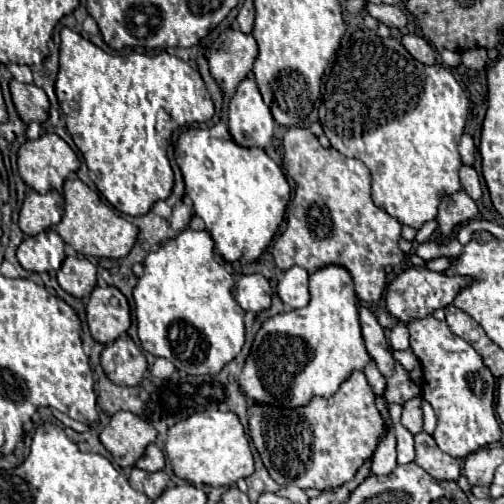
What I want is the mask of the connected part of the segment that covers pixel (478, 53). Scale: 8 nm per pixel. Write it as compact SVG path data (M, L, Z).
M472 48L462 52L462 64L470 70L482 70L486 64L486 50L484 48Z

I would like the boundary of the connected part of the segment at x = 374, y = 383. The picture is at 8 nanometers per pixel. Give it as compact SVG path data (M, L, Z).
M374 362L368 364L364 368L364 374L366 374L366 378L368 378L368 382L370 382L372 390L374 390L374 396L382 396L384 390L386 390L386 380L384 380L382 372L376 368L376 364Z

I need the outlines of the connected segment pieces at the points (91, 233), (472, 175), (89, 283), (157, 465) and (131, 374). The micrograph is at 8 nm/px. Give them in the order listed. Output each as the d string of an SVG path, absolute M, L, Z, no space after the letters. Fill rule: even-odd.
M68 178L64 182L64 216L54 226L54 230L60 234L60 238L70 244L78 254L82 256L104 256L104 258L124 258L138 236L138 228L124 220L120 214L112 210L110 204L106 204L100 194L92 188L88 188L80 178Z
M462 166L462 168L460 168L460 182L462 182L462 188L466 190L472 199L480 199L482 197L482 185L474 168Z
M68 256L58 270L58 284L76 298L86 298L96 286L96 266L86 258Z
M150 444L144 450L144 456L136 462L136 466L142 468L142 470L148 470L148 472L164 470L164 454L162 454L162 450L156 444Z
M122 336L104 346L100 366L118 386L138 386L148 370L146 356L128 336Z

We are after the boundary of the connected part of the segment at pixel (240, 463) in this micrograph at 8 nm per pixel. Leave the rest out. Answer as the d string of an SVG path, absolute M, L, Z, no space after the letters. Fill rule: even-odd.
M204 410L186 420L180 420L168 430L166 458L178 478L196 486L232 486L238 478L246 478L254 472L254 458L246 440L244 428L234 412Z

